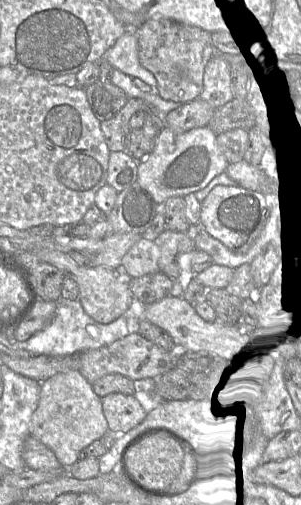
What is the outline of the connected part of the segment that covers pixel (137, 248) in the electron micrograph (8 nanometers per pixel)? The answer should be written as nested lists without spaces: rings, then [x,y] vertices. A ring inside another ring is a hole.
[[[142,237],[124,255],[121,269],[130,278],[159,272],[159,248],[150,237]]]

